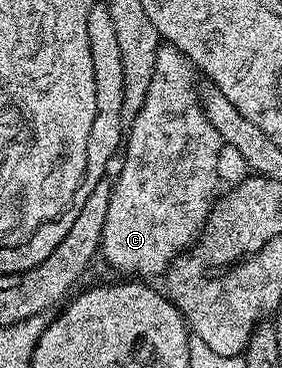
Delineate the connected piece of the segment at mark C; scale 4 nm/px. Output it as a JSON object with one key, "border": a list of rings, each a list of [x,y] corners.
{"border":[[[162,44],[157,49],[155,56],[155,76],[151,76],[151,88],[147,88],[147,96],[143,100],[143,104],[137,109],[137,113],[132,115],[131,121],[127,126],[127,139],[124,143],[123,158],[125,154],[125,164],[121,168],[121,175],[115,178],[113,182],[113,191],[111,192],[111,200],[107,204],[107,220],[103,224],[103,236],[101,237],[100,257],[106,258],[111,265],[117,270],[122,270],[122,275],[136,276],[141,280],[157,280],[157,278],[166,273],[183,254],[186,253],[200,239],[203,231],[206,229],[205,221],[209,218],[209,209],[213,206],[213,197],[217,194],[217,186],[219,187],[219,179],[216,174],[218,167],[218,155],[222,146],[222,140],[219,132],[215,132],[211,120],[207,120],[207,112],[201,106],[202,95],[197,94],[197,78],[198,71],[193,65],[193,61],[186,54],[179,52],[179,48]]]}

